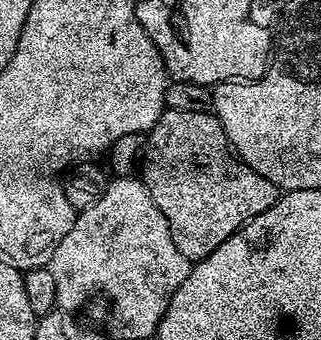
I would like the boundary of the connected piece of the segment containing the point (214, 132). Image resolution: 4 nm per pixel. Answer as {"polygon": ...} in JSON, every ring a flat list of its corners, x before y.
{"polygon":[[164,110,156,120,152,130,147,132,146,146,142,152,142,178,150,197,154,197,154,205,162,209,162,217,166,217,170,237,178,247,182,257,193,261,205,259,226,237,230,237,249,219,262,213,278,198,278,188,266,177,254,173,245,163,236,158,222,125,211,110,198,113,182,113,181,111]]}

